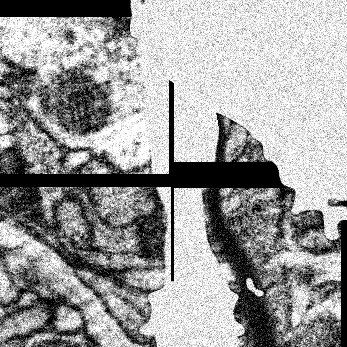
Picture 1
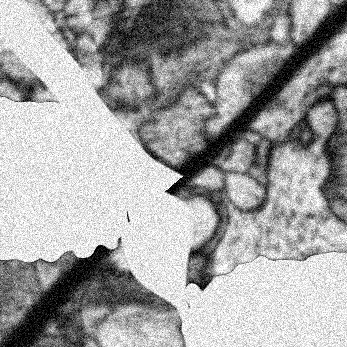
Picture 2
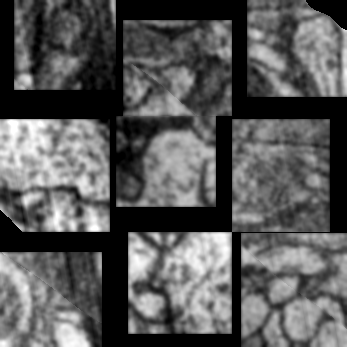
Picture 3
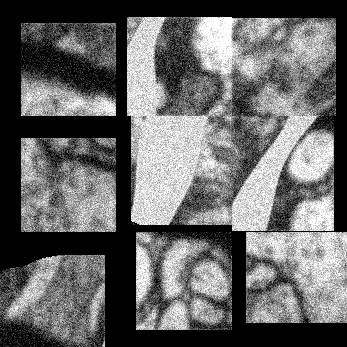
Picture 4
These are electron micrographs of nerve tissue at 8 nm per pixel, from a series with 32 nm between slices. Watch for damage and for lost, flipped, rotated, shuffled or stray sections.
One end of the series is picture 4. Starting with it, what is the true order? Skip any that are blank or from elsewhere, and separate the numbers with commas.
4, 2, 3, 1

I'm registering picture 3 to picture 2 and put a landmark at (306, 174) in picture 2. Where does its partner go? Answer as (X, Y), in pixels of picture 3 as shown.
(92, 179)

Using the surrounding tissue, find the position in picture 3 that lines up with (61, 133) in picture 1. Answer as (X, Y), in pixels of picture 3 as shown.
(26, 289)

